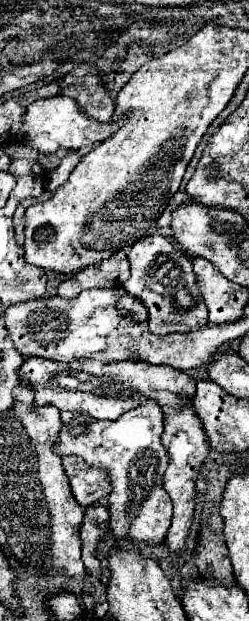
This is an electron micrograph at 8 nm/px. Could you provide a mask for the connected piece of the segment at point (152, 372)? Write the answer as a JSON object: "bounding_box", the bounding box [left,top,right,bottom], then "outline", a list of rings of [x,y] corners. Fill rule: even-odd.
{"bounding_box":[18,357,210,555],"outline":[[[42,357],[24,359],[22,367],[18,369],[18,379],[22,385],[34,391],[36,409],[44,405],[54,405],[60,411],[86,413],[96,419],[118,419],[126,409],[132,409],[132,405],[138,405],[144,397],[152,397],[154,401],[158,401],[158,405],[166,413],[162,445],[166,447],[170,457],[170,465],[164,473],[164,489],[174,503],[174,515],[172,525],[166,533],[166,545],[172,555],[180,555],[186,547],[186,539],[194,519],[196,477],[200,475],[200,467],[204,465],[210,453],[208,439],[202,431],[200,419],[196,417],[196,413],[192,413],[192,407],[188,405],[196,389],[196,381],[190,379],[184,371],[150,363],[132,363],[132,361],[102,363],[96,359],[60,363]]]}

